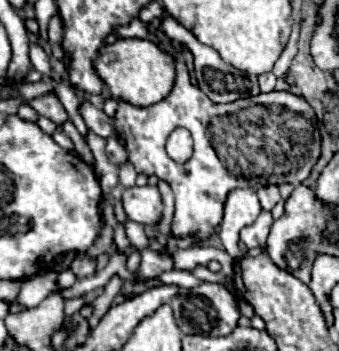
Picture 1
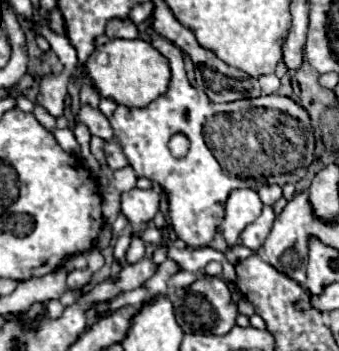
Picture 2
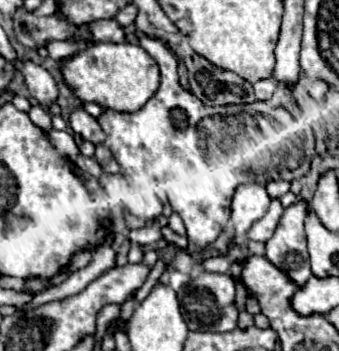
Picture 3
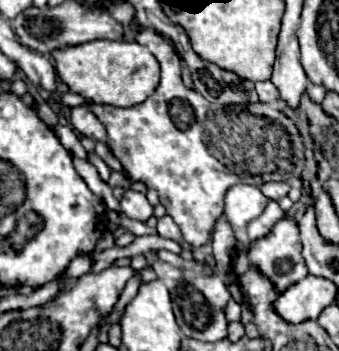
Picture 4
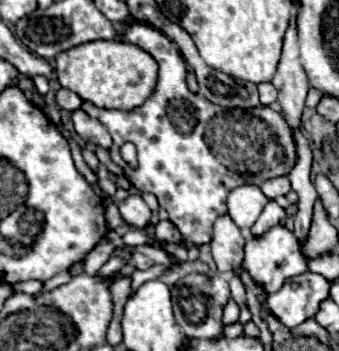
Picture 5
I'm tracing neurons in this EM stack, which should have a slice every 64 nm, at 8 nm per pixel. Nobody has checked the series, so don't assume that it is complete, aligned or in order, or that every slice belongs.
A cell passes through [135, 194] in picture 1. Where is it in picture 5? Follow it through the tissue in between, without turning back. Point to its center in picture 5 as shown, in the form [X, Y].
[135, 211]

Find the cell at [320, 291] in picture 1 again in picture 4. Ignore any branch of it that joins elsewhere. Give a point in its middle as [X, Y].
[326, 259]

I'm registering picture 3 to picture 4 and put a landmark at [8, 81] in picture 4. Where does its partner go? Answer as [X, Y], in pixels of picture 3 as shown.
[3, 84]

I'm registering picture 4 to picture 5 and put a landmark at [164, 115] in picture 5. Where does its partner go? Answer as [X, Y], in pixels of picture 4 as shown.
[161, 112]

